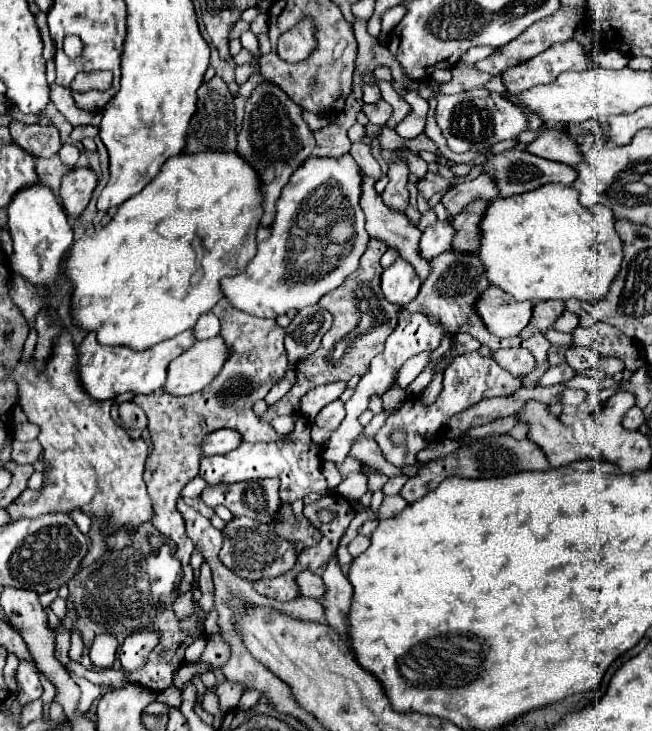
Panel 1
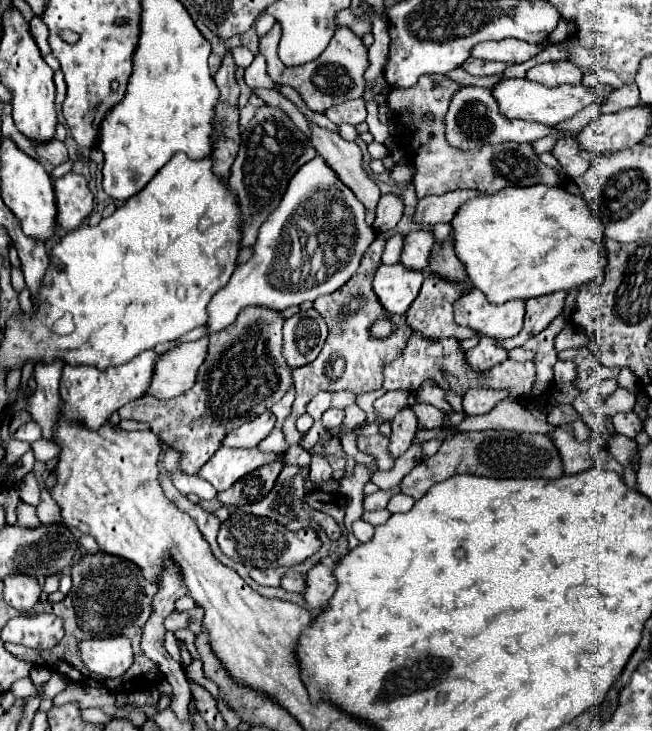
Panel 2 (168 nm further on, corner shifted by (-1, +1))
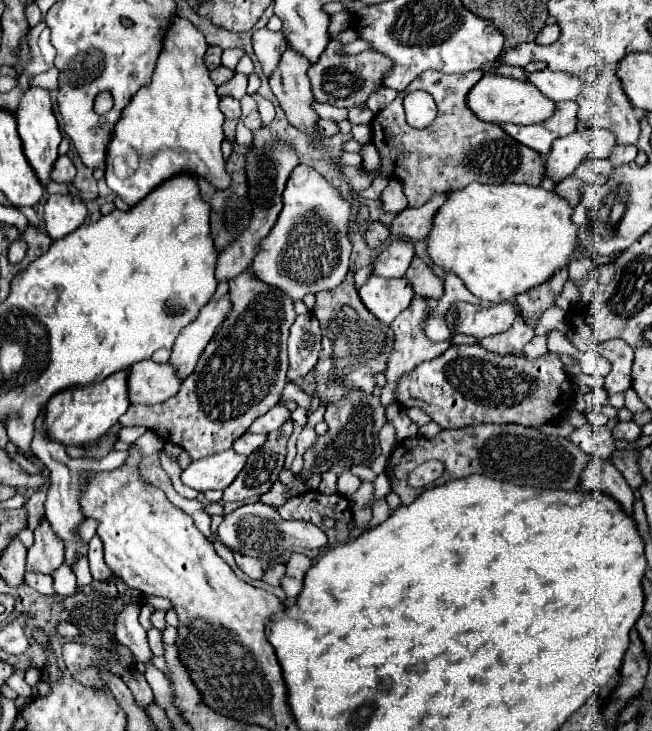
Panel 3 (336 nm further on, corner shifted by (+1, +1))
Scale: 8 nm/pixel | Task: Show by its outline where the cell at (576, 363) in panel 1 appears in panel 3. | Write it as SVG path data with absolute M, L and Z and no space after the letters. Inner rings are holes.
M615 341L615 345L613 343L607 345L607 359L611 361L611 373L605 377L605 387L609 389L609 393L627 391L631 387L633 351L623 341Z

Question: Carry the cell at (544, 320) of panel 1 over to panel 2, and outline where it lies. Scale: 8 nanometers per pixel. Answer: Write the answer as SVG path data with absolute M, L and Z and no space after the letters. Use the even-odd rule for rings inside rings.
M551 293L547 297L537 297L537 299L527 299L527 315L525 315L525 325L521 329L521 333L513 339L497 339L499 347L505 349L515 349L521 347L527 339L531 339L533 335L541 333L557 315L563 313L563 303L565 303L567 293Z

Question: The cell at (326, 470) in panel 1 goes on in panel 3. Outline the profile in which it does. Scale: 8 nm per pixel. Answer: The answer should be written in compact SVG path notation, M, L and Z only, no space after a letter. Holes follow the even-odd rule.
M347 471L339 475L337 480L338 492L340 495L350 497L361 485L361 480L353 475L351 471Z

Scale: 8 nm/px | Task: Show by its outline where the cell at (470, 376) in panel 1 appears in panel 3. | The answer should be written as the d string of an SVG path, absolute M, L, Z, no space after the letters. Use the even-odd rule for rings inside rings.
M517 319L505 333L487 337L485 341L479 341L479 343L485 345L485 349L489 349L489 351L521 355L521 347L525 343L529 343L533 337L535 337L535 327L531 327L525 321Z

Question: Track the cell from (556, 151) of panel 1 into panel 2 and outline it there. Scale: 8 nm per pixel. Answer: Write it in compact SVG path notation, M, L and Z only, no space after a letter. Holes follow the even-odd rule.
M567 137L567 139L559 139L555 143L555 147L551 149L551 155L561 163L561 167L565 169L565 173L569 177L579 177L583 175L589 165L591 165L591 155L587 151L583 151L575 139Z

